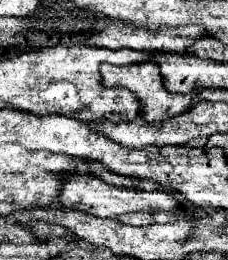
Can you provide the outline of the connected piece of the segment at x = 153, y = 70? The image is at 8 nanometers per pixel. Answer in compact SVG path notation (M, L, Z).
M149 60L143 64L129 66L109 66L109 72L103 72L103 78L109 86L125 86L143 104L143 118L149 122L161 122L173 118L187 110L189 96L173 96L163 88L159 66Z

